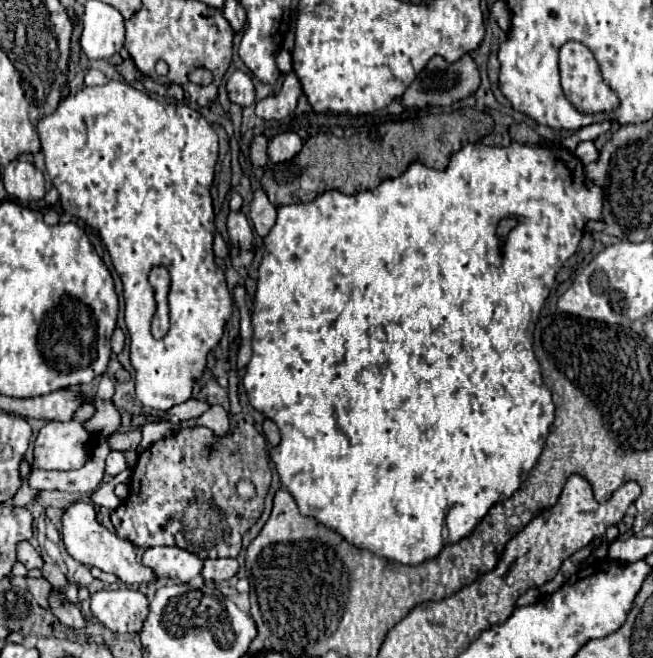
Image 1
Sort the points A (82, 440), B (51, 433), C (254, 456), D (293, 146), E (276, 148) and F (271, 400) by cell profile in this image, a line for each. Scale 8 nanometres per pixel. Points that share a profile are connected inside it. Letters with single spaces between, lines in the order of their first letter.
A B
C
D E
F

